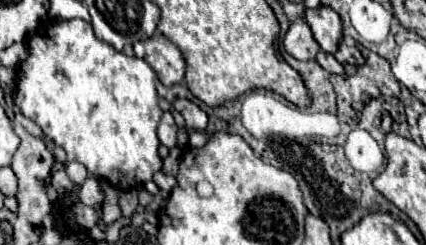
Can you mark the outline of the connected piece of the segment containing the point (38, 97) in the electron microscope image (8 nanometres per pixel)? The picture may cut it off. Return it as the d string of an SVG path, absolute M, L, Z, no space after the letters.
M48 19L46 29L42 29L42 33L36 31L26 45L28 57L18 65L16 75L16 105L22 115L36 121L44 137L66 151L68 161L80 161L90 175L108 181L114 189L136 189L150 181L152 175L162 169L162 159L158 155L160 141L156 135L162 109L158 107L158 77L154 69L144 59L128 57L98 39L92 25L82 19Z

